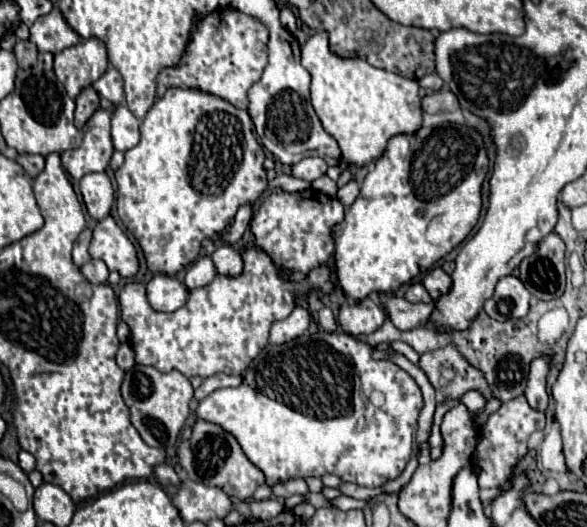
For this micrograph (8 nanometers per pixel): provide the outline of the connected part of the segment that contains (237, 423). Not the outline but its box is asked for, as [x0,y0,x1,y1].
[196,330,424,488]

